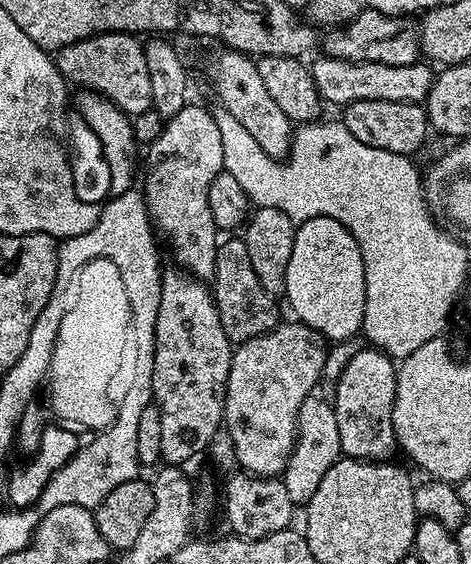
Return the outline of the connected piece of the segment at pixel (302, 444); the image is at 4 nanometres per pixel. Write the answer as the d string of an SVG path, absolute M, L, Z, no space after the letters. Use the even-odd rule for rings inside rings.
M311 395L300 403L298 412L298 433L294 437L294 450L286 464L286 470L280 475L284 488L288 490L288 499L295 507L305 507L316 495L328 467L332 467L343 456L340 447L340 423L336 423L336 411L329 400L319 395Z

